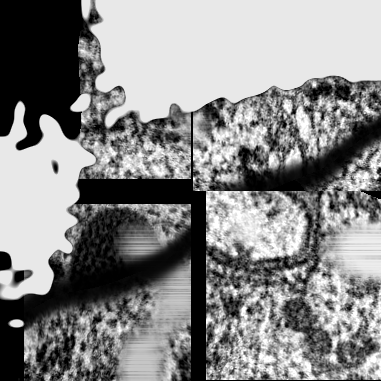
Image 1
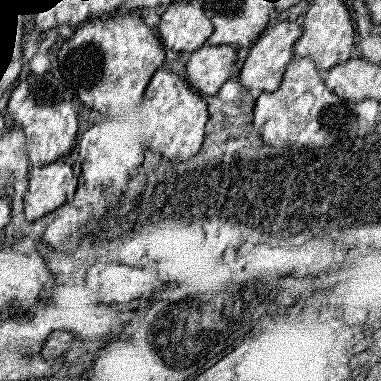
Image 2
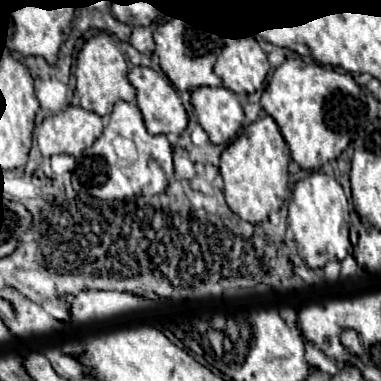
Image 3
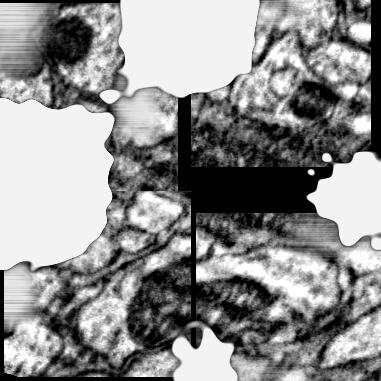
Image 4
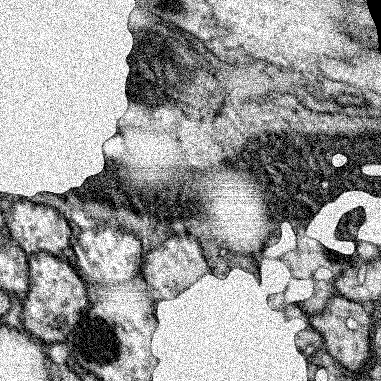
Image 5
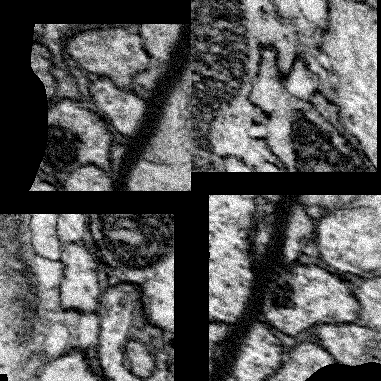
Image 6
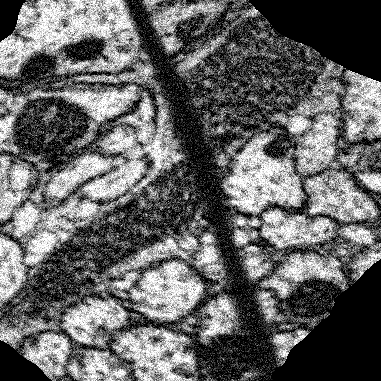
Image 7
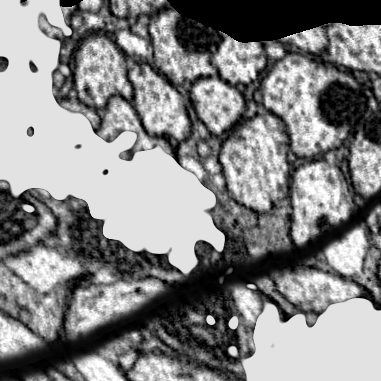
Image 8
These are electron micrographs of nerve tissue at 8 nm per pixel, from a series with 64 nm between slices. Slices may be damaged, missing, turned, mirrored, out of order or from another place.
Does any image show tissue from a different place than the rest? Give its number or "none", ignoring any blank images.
1

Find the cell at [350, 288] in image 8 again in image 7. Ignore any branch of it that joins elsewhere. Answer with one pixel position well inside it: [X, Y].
[82, 168]

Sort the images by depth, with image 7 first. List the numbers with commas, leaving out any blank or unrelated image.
7, 5, 6, 2, 3, 4, 8

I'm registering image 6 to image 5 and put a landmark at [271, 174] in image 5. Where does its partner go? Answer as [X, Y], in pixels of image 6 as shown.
[200, 70]

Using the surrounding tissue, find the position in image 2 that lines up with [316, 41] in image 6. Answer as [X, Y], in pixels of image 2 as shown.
[328, 299]

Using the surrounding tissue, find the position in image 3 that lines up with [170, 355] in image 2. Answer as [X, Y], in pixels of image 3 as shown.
[239, 351]

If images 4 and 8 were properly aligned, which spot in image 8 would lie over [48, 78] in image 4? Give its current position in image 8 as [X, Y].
[356, 142]

